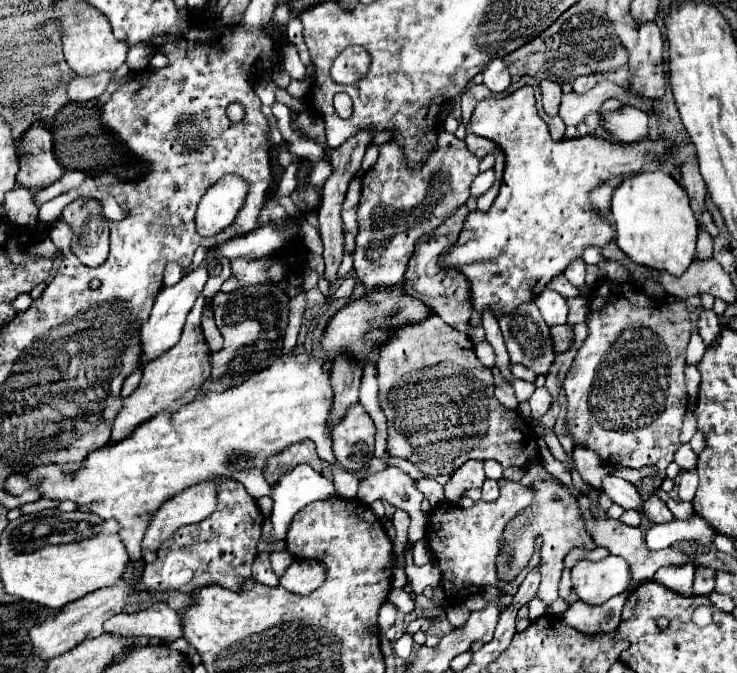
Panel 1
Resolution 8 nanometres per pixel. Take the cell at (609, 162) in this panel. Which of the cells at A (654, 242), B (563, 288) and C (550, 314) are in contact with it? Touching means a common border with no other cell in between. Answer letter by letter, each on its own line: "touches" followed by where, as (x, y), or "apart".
A: touches (615, 230)
B: touches (553, 279)
C: touches (540, 293)

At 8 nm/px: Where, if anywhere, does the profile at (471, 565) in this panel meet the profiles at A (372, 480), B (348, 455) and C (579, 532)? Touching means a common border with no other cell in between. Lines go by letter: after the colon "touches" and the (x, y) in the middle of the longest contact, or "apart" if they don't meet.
A: touches (425, 528)
B: apart
C: touches (531, 501)

